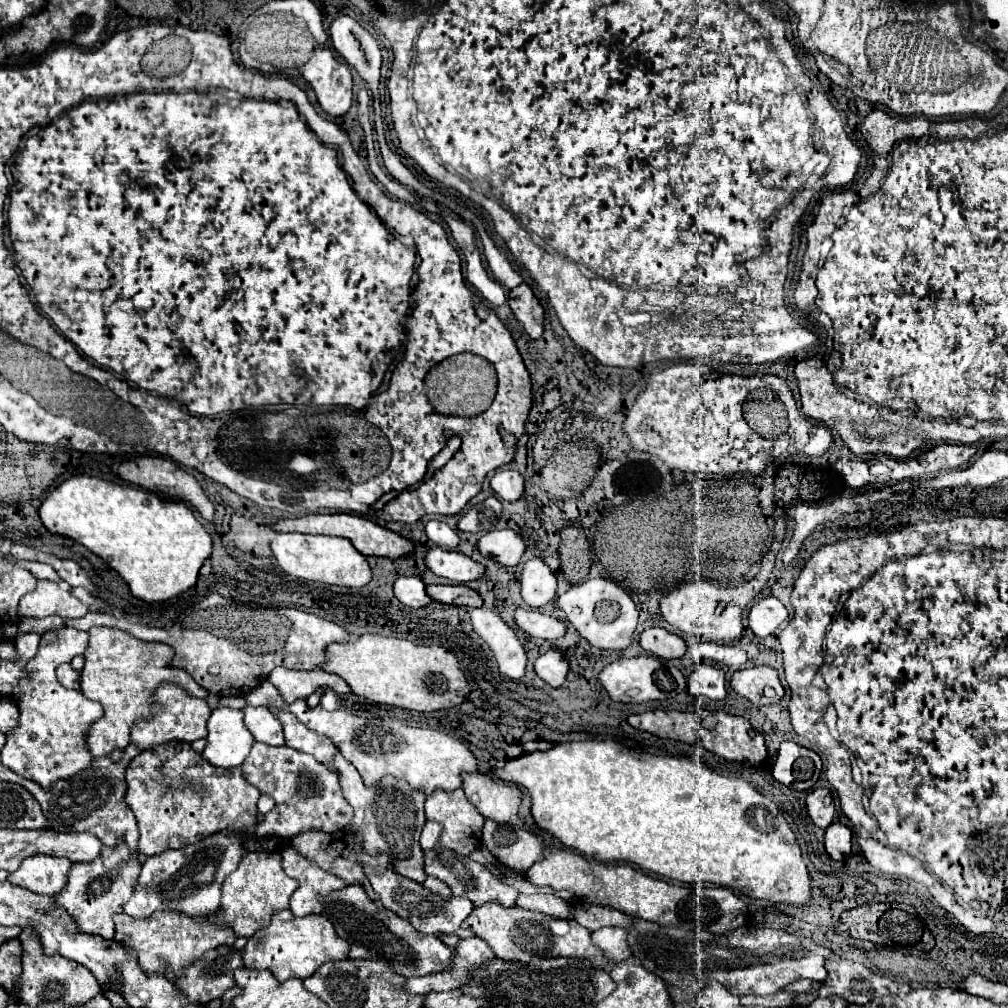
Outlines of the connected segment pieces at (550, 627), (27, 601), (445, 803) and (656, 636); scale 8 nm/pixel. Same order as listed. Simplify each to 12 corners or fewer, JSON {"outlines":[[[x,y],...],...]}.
{"outlines":[[[516,608],[516,626],[534,638],[558,640],[566,624],[540,610]],[[38,580],[20,600],[24,618],[82,618],[88,606],[58,582]],[[436,790],[426,820],[442,824],[434,852],[470,856],[482,842],[484,818],[464,790]],[[664,628],[640,634],[640,646],[664,660],[682,658],[686,644]]]}

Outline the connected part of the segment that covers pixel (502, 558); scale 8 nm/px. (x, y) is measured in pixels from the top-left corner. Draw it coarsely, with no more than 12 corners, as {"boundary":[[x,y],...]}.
{"boundary":[[492,530],[478,540],[482,556],[516,566],[524,554],[512,530]]}

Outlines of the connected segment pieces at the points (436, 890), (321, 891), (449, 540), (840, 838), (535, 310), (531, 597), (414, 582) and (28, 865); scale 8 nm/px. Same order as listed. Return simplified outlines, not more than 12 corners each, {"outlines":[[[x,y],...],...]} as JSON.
{"outlines":[[[428,876],[422,886],[432,894],[452,898],[452,892],[444,882]],[[294,846],[282,868],[298,880],[290,898],[296,916],[322,914],[322,900],[348,886]],[[430,520],[426,534],[434,544],[454,550],[458,534],[444,522]],[[834,822],[826,828],[826,852],[840,862],[850,854],[852,832]],[[528,284],[508,294],[512,314],[530,338],[540,338],[544,308]],[[540,558],[524,564],[522,600],[544,608],[556,592],[556,576]],[[418,576],[394,582],[396,598],[412,608],[430,604]],[[30,856],[8,882],[56,896],[68,882],[68,858]]]}

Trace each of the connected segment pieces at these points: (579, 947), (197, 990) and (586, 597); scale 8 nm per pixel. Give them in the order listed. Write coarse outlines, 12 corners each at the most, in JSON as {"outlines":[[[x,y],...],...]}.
{"outlines":[[[484,904],[464,920],[496,958],[608,958],[574,920]],[[216,948],[188,970],[184,994],[206,1004],[236,986],[242,952]],[[604,578],[558,596],[594,648],[624,650],[638,624],[632,598]]]}

